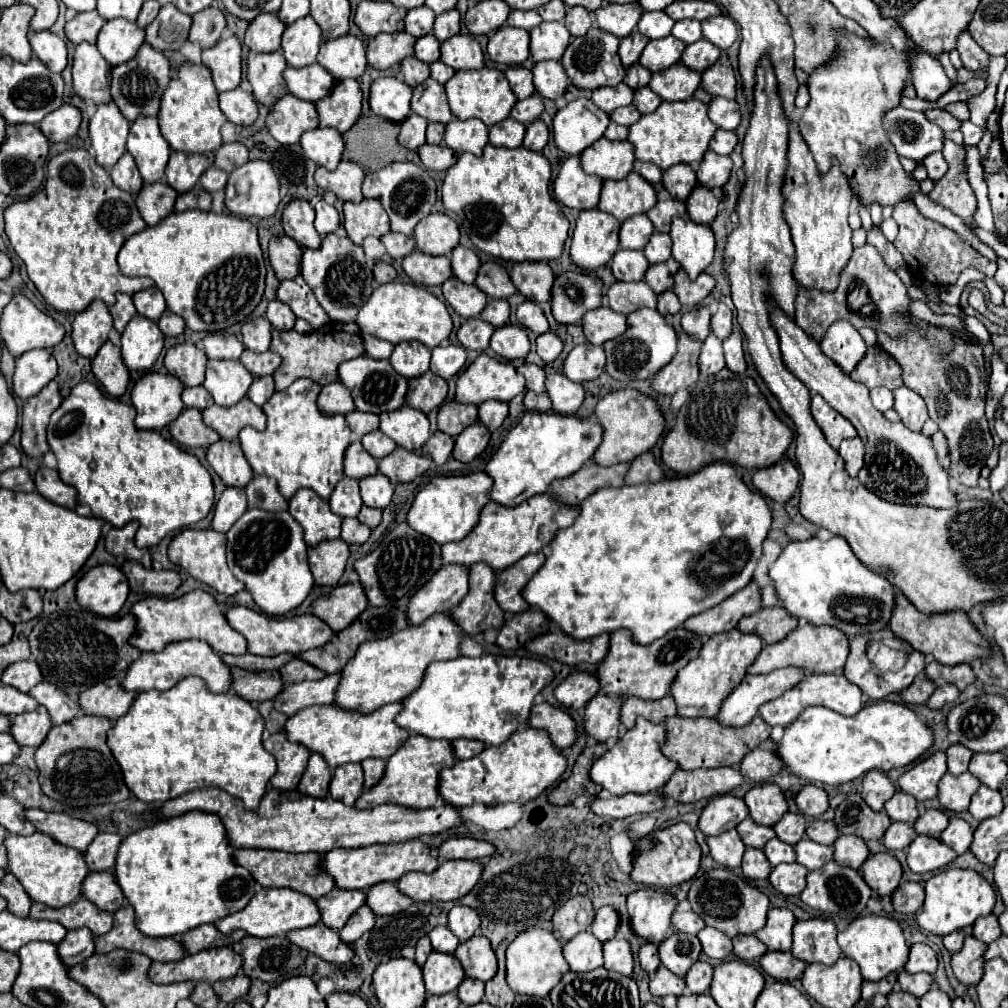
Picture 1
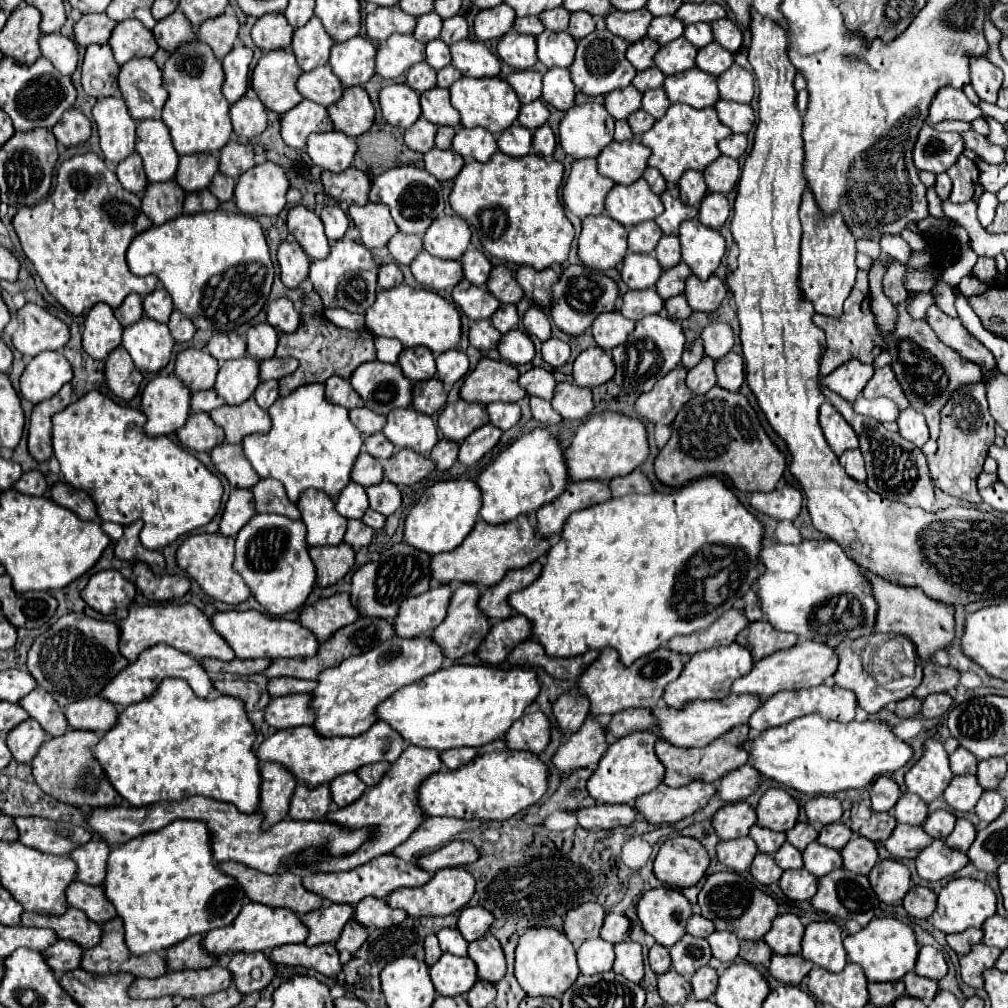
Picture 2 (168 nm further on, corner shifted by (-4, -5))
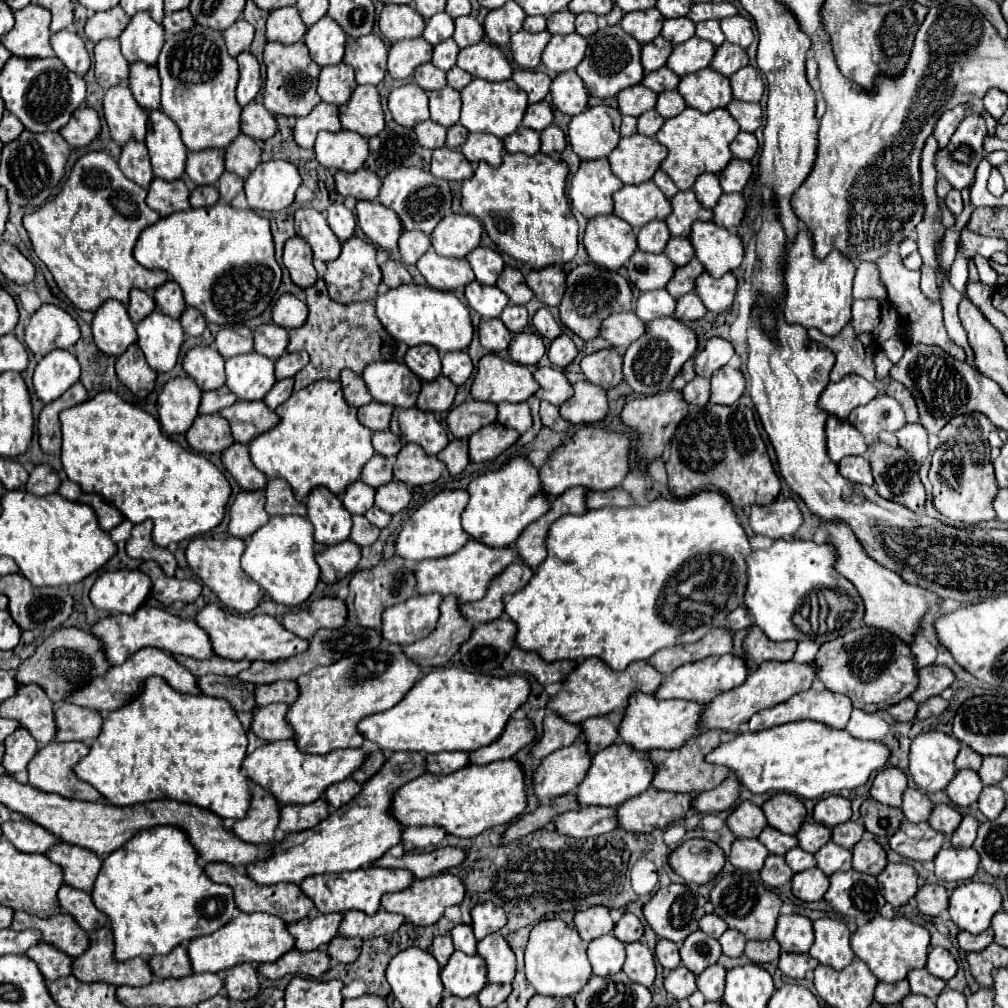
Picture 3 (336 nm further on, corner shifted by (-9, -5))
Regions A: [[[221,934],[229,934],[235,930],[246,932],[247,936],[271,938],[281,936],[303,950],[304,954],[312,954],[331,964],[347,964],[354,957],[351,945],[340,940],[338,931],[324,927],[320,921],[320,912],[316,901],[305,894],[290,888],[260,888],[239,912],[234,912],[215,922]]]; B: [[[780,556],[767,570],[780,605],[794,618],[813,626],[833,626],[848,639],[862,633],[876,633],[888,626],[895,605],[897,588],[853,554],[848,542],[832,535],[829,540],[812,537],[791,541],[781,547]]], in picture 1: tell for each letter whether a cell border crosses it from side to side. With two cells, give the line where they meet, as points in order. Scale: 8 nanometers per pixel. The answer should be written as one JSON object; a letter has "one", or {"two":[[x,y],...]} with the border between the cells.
{"A":{"two":[[320,923],[317,922],[307,927],[292,929],[285,936]]},"B":"one"}

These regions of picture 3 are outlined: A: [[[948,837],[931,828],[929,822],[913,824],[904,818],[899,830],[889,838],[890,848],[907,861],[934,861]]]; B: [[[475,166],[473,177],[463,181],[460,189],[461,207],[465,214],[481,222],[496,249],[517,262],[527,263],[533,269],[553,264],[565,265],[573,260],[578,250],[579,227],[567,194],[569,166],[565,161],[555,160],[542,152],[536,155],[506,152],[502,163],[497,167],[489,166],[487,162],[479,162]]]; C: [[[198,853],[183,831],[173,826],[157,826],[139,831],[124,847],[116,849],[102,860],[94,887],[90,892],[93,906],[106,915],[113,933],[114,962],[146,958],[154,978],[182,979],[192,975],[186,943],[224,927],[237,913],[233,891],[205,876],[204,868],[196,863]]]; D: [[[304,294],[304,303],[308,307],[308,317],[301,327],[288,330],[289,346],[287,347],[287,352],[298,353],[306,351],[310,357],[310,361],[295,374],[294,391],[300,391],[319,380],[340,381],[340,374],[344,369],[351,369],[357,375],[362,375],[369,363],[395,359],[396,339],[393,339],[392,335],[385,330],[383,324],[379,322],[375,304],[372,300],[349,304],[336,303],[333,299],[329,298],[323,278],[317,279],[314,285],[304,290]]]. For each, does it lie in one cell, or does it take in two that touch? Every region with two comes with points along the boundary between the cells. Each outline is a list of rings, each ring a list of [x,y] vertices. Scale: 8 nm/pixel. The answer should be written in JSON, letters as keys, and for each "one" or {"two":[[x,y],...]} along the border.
{"A":"one","B":"one","C":{"two":[[184,944],[175,946],[166,954],[158,954],[147,959]]},"D":"one"}

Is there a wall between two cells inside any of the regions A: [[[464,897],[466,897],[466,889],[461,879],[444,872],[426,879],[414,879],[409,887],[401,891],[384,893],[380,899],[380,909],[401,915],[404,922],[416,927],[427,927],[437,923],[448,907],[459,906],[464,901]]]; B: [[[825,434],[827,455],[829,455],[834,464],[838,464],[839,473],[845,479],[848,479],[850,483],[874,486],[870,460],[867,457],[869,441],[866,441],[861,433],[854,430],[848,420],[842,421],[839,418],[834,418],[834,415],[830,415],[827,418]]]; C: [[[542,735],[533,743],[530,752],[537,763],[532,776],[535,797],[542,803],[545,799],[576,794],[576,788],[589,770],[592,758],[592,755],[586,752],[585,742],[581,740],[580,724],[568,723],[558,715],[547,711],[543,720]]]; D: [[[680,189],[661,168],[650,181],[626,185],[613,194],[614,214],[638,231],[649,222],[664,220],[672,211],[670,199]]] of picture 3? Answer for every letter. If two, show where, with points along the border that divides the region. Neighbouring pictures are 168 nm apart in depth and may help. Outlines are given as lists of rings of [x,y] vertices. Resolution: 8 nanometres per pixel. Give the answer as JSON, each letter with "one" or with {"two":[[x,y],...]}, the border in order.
{"A":"one","B":{"two":[[866,456],[845,456],[837,463]]},"C":{"two":[[580,739],[573,744],[553,750],[537,763]]},"D":{"two":[[652,179],[654,184],[669,200]]}}

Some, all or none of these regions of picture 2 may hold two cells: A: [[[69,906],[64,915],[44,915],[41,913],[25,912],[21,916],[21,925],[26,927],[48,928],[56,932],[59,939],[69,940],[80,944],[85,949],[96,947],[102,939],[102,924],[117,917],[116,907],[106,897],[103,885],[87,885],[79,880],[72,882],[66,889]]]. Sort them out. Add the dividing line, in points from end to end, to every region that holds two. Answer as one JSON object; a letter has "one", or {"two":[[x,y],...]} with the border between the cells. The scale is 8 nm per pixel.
{"A":{"two":[[69,906],[79,908],[92,920],[101,924]]}}

